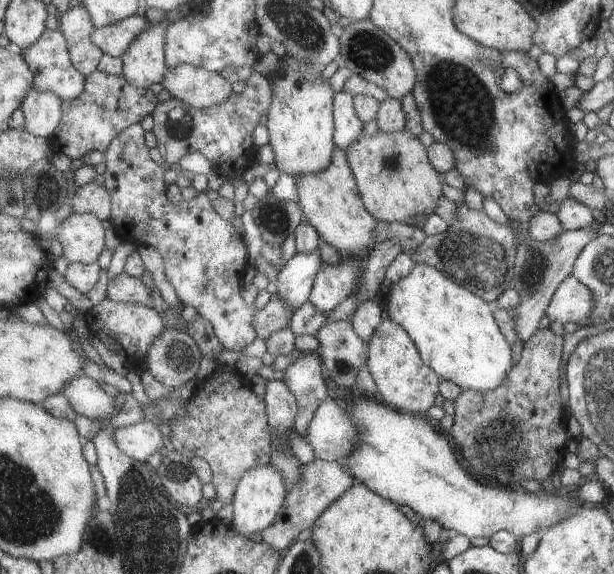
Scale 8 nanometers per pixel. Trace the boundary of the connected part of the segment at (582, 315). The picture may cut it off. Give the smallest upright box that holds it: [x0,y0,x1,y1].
[545,274,594,324]

